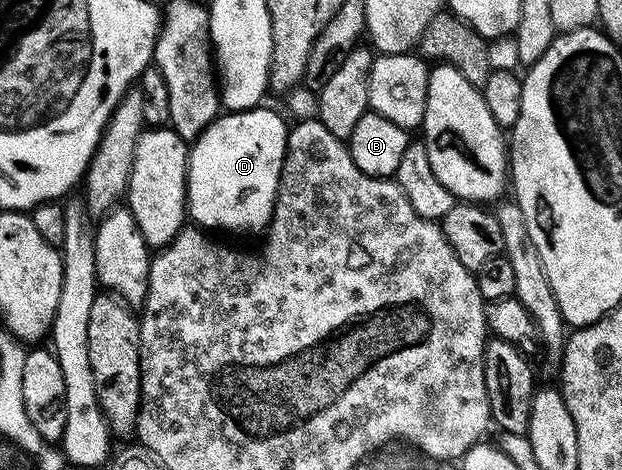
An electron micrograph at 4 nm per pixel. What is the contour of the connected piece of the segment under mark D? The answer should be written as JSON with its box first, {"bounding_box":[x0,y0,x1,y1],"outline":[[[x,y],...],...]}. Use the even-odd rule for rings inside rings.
{"bounding_box":[187,107,289,233],"outline":[[[267,107],[220,115],[190,145],[187,157],[187,215],[198,227],[204,230],[224,228],[227,232],[247,232],[252,228],[262,233],[270,224],[279,189],[279,175],[287,153],[289,124]]]}

